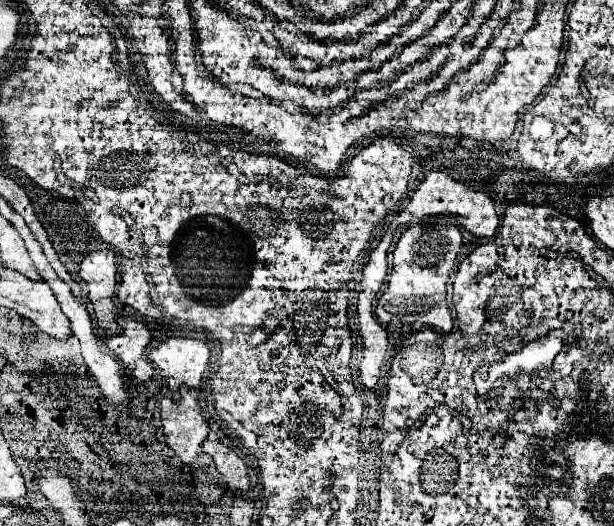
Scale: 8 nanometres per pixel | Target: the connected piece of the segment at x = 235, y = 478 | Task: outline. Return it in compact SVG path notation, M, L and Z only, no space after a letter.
M204 441L202 443L202 451L208 453L219 473L224 477L226 485L234 485L234 489L242 489L248 487L248 467L244 461L236 455L234 449L222 445L222 443L214 443L214 441Z

